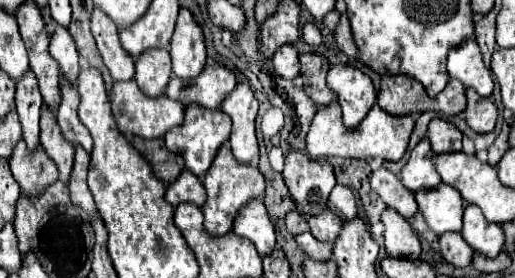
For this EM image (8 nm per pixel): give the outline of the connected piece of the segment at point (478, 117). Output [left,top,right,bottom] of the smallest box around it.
[465,89,497,133]

